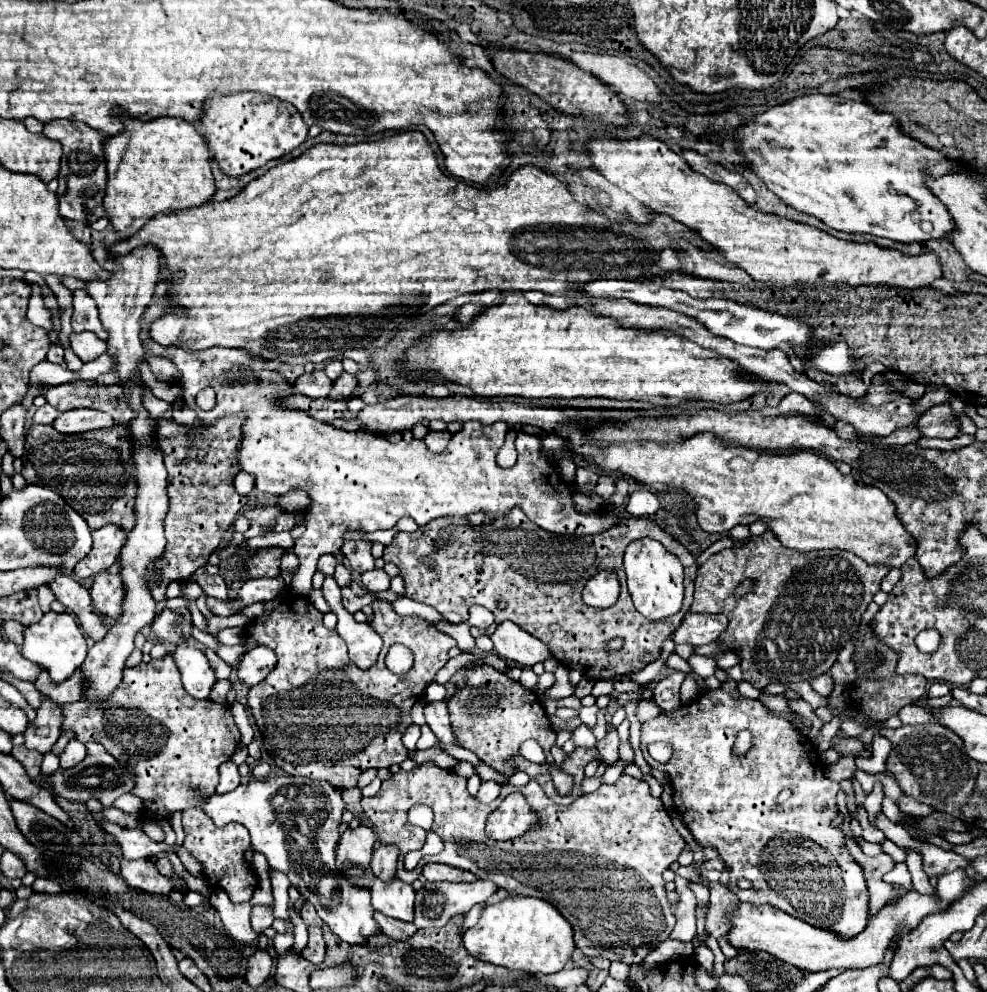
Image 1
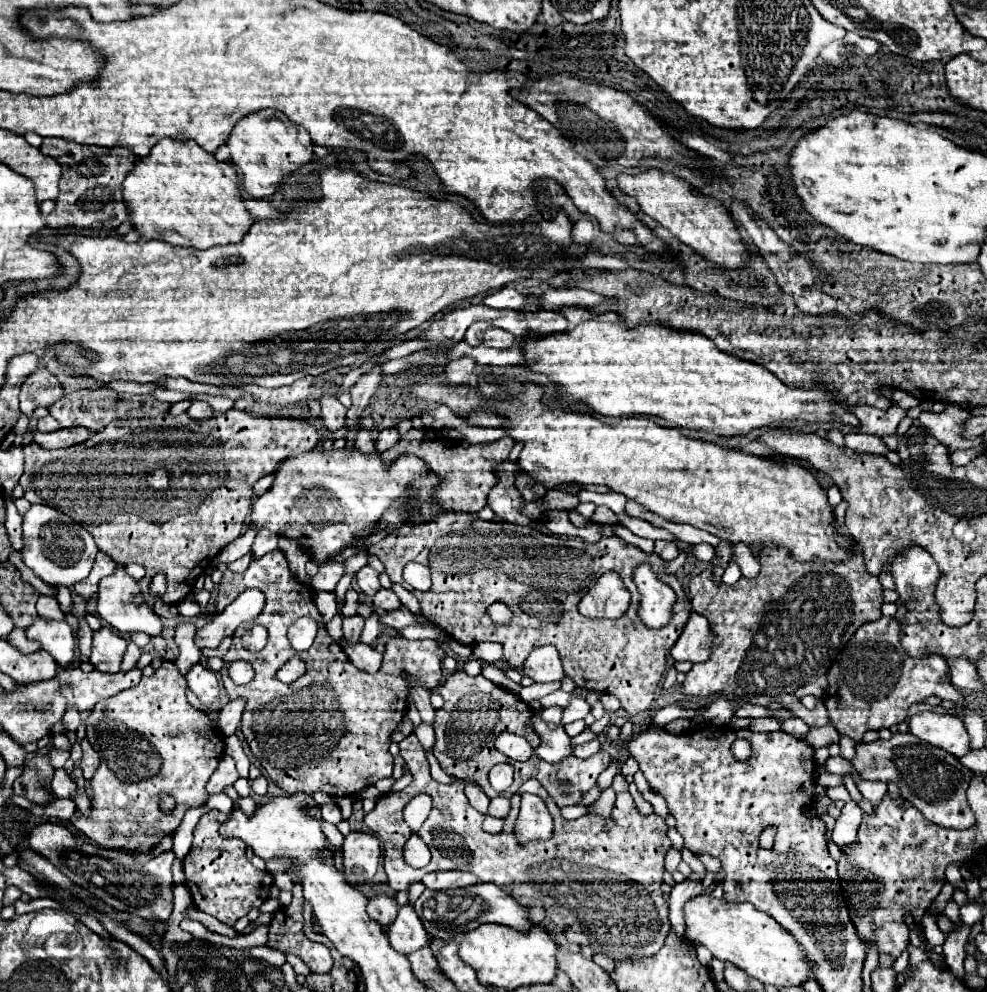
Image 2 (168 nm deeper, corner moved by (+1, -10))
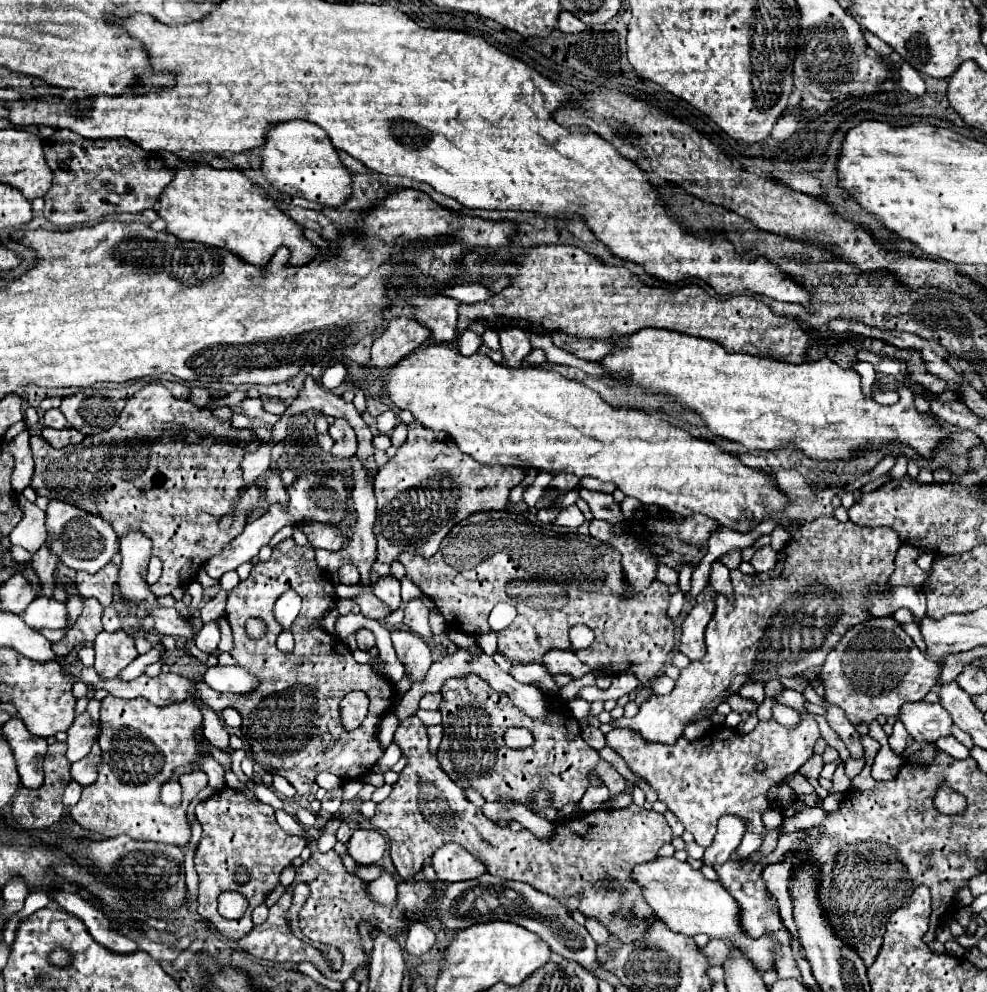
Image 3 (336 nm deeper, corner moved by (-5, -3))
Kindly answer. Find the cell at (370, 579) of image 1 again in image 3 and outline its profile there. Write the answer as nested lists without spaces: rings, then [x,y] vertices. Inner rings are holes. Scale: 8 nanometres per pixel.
[[[409,599],[409,601],[403,601],[403,613],[405,613],[405,619],[403,623],[419,633],[421,637],[429,637],[431,635],[431,629],[429,629],[429,609],[425,607],[425,603],[421,599]]]

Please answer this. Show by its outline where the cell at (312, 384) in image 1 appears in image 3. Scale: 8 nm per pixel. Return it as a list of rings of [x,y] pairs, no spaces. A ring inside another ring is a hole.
[[[335,417],[335,423],[329,425],[329,435],[335,441],[335,447],[331,449],[331,453],[339,459],[347,459],[357,451],[357,439],[355,439],[355,431],[349,425],[349,421],[345,417]]]

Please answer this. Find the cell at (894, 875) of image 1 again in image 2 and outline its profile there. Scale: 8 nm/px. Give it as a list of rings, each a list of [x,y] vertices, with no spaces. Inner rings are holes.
[[[929,912],[923,918],[923,932],[925,932],[925,938],[927,938],[929,944],[933,944],[933,946],[943,946],[945,944],[947,936],[939,930],[939,926],[935,924],[935,920],[933,920],[933,916]]]

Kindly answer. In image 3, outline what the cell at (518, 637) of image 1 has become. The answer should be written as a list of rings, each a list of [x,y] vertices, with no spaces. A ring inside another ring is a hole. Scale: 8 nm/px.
[[[549,649],[547,653],[543,653],[541,663],[551,675],[571,675],[573,679],[579,679],[589,673],[587,667],[583,667],[583,663],[579,663],[573,649],[569,649],[569,651]]]

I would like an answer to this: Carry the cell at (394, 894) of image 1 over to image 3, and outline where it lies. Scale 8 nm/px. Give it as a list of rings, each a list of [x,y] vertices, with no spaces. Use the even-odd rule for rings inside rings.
[[[413,921],[407,931],[407,951],[411,955],[423,955],[435,943],[435,933],[423,921]]]

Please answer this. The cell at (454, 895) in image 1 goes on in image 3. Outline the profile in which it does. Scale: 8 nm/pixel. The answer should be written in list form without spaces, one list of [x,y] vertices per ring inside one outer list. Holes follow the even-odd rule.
[[[489,873],[481,875],[479,879],[471,881],[457,881],[457,883],[441,883],[431,881],[435,895],[429,903],[431,911],[439,919],[439,923],[445,929],[467,929],[475,923],[487,923],[487,921],[511,921],[515,925],[521,925],[533,933],[537,933],[549,947],[559,953],[561,957],[579,963],[583,969],[595,973],[595,969],[603,967],[597,959],[597,943],[591,939],[589,931],[573,921],[569,911],[553,897],[539,893],[527,883],[517,881],[505,881],[499,877],[493,877]]]

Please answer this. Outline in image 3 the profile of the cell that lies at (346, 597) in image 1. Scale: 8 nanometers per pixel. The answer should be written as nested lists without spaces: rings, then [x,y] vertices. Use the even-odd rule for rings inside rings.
[[[359,629],[355,633],[355,637],[357,637],[357,647],[359,649],[369,649],[369,647],[375,645],[375,637],[373,637],[373,633],[369,629]]]

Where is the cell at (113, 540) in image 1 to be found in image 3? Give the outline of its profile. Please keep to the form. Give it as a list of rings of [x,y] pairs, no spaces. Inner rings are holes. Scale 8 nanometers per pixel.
[[[115,553],[113,559],[97,573],[91,575],[91,573],[79,571],[75,579],[79,593],[83,597],[95,597],[103,607],[109,607],[113,601],[113,593],[115,593],[115,579],[119,573],[119,563],[121,563],[121,555]]]

